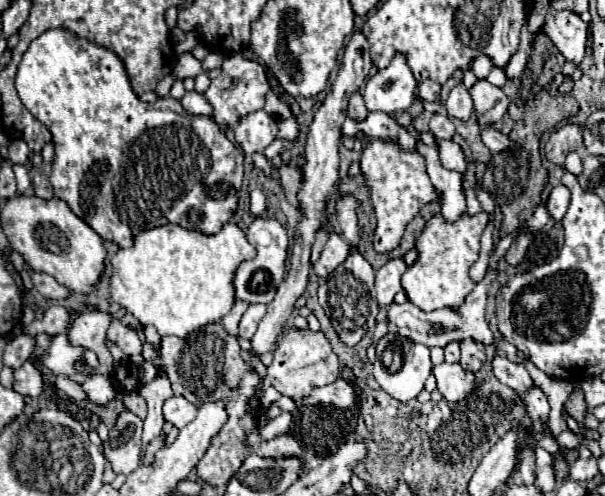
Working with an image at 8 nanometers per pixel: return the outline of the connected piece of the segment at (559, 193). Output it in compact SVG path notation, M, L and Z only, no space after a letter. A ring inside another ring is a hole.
M559 184L559 186L555 186L555 188L551 190L551 194L549 194L549 198L547 198L547 208L549 208L551 218L561 220L561 218L565 216L567 208L569 208L569 194L571 194L569 188L563 186L563 184Z

